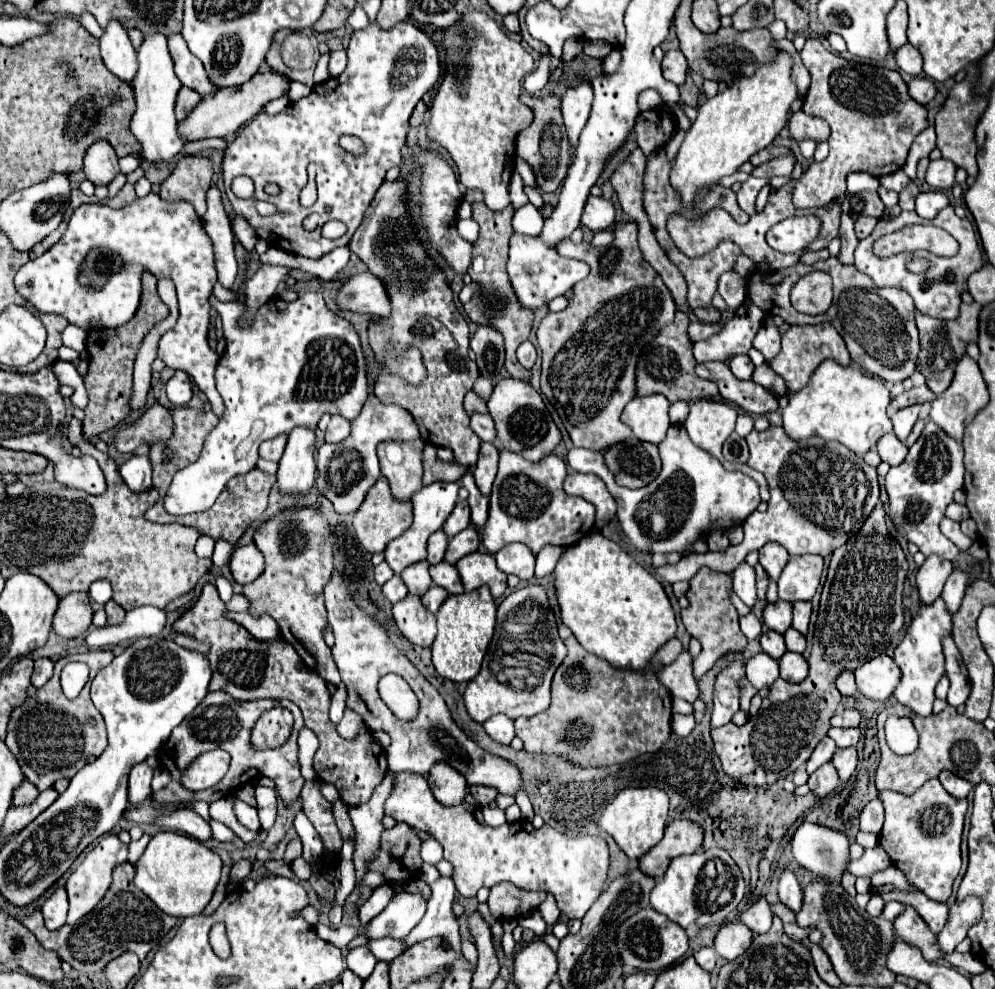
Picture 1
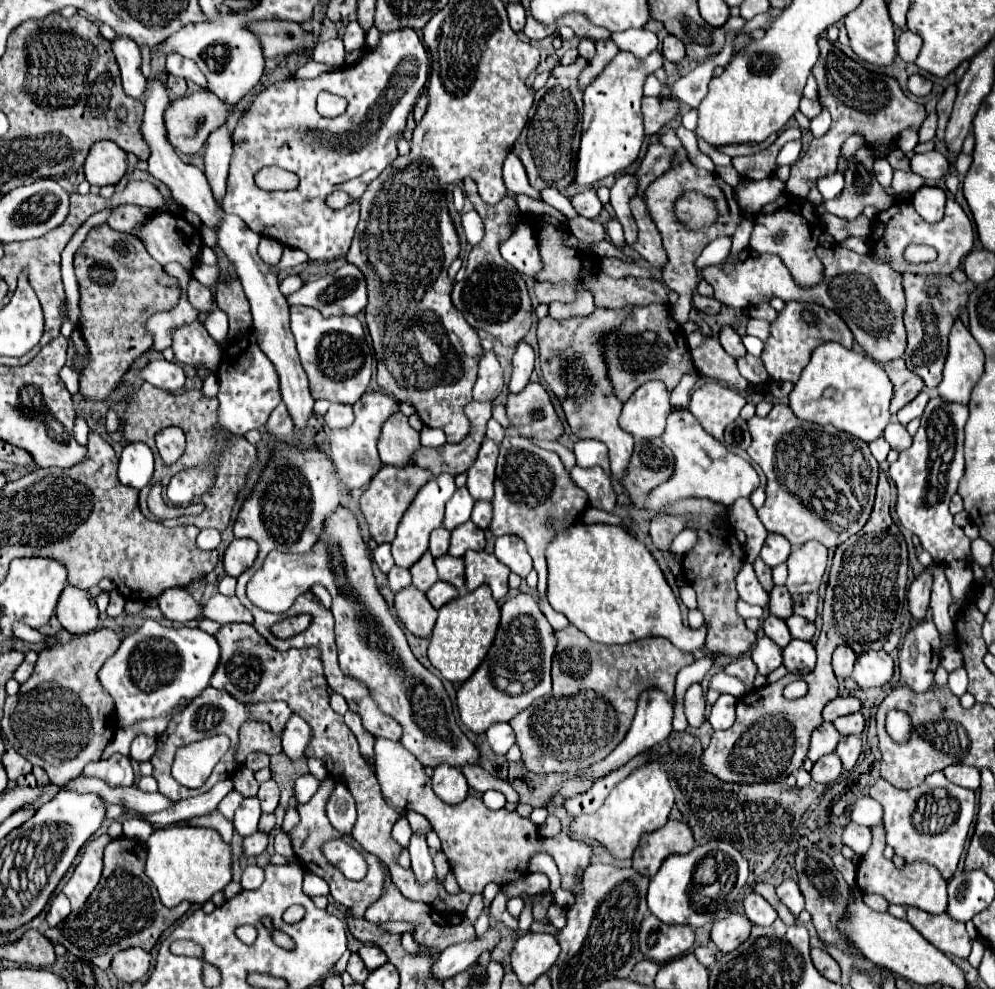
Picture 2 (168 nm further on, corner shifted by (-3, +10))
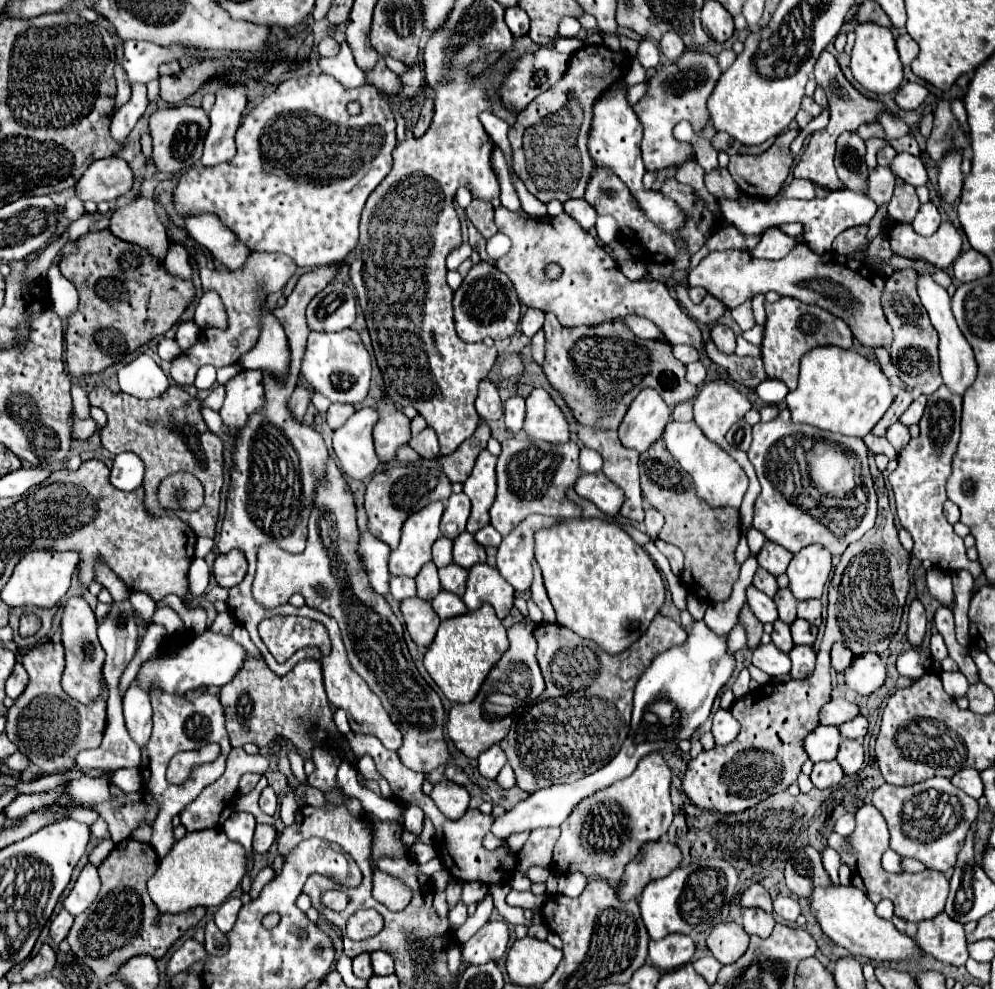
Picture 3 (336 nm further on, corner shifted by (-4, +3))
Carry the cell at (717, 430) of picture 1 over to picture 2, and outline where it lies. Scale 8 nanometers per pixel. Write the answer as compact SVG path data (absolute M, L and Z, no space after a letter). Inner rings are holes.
M707 382L697 386L691 394L689 412L705 428L705 432L709 432L715 440L723 442L725 426L739 416L743 406L745 398L737 390Z

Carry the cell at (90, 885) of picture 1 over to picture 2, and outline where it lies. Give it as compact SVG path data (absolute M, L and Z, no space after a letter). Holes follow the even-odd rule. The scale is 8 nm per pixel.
M103 834L87 844L81 862L77 864L69 882L63 886L63 892L71 900L73 910L79 910L89 898L89 894L95 890L101 878L101 870L103 870L103 850L113 840L115 838L111 838L109 834Z

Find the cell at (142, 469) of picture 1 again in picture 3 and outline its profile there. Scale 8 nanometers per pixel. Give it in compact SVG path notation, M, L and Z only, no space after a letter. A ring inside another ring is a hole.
M120 453L114 457L114 465L110 469L110 483L120 491L134 491L142 485L144 463L134 453Z

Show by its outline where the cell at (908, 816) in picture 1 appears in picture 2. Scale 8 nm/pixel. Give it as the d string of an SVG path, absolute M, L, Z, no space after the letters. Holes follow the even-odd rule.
M933 772L925 778L923 784L911 790L897 790L887 780L877 780L871 790L871 798L881 802L885 816L887 844L901 856L907 864L929 862L939 870L939 874L949 880L959 864L964 850L969 826L975 814L975 794L973 790L961 788L949 782L943 772Z

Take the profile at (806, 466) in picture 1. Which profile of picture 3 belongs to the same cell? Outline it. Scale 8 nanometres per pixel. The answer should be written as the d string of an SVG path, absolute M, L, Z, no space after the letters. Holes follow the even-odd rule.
M780 409L778 417L768 423L762 421L756 423L752 429L752 437L754 439L748 449L748 459L754 465L758 481L762 485L762 491L754 503L752 527L764 533L768 541L782 545L790 553L798 553L800 549L812 543L820 543L832 555L842 555L850 543L858 541L868 529L874 527L876 493L868 469L868 457L866 457L868 447L864 445L862 439L824 433L812 425L792 423L788 409ZM816 441L836 441L838 445L850 451L850 457L854 457L854 465L856 465L854 471L856 475L862 477L856 479L856 487L842 499L822 497L818 489L810 483L804 453Z

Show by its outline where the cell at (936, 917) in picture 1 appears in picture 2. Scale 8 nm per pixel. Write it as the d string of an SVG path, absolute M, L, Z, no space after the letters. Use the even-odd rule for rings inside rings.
M875 826L871 830L873 830L873 846L863 856L863 862L859 864L857 886L865 894L869 894L869 892L881 894L883 898L887 898L887 902L893 902L893 904L915 906L915 908L921 908L929 914L943 914L947 910L947 882L941 878L941 874L925 862L905 864L903 870L897 870L893 866L893 862L881 854L881 836L885 834L883 826Z

